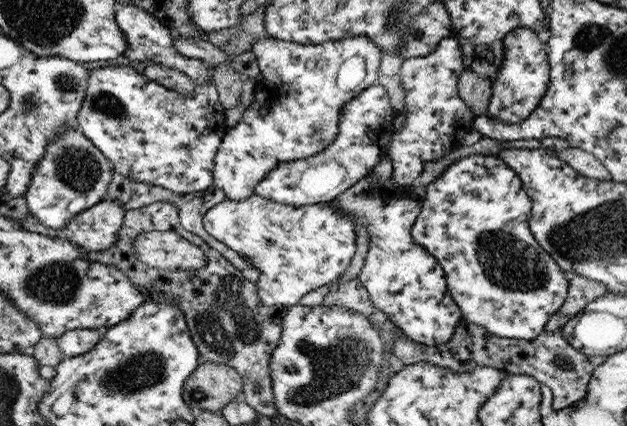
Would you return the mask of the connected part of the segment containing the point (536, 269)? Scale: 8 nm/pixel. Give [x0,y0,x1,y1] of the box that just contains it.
[414,155,569,339]

